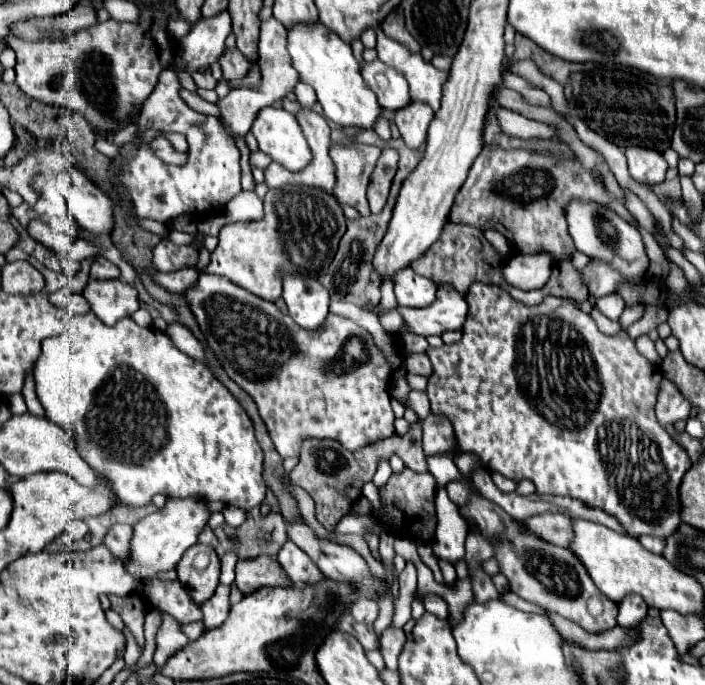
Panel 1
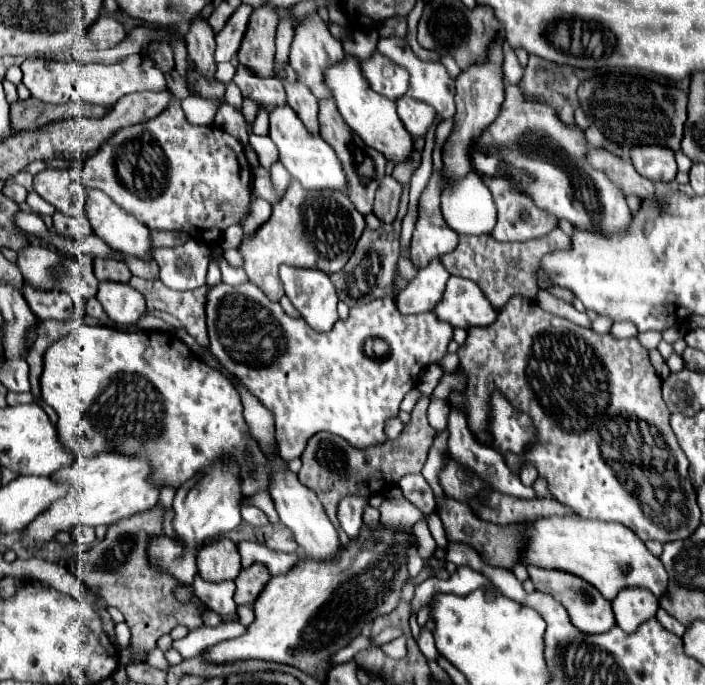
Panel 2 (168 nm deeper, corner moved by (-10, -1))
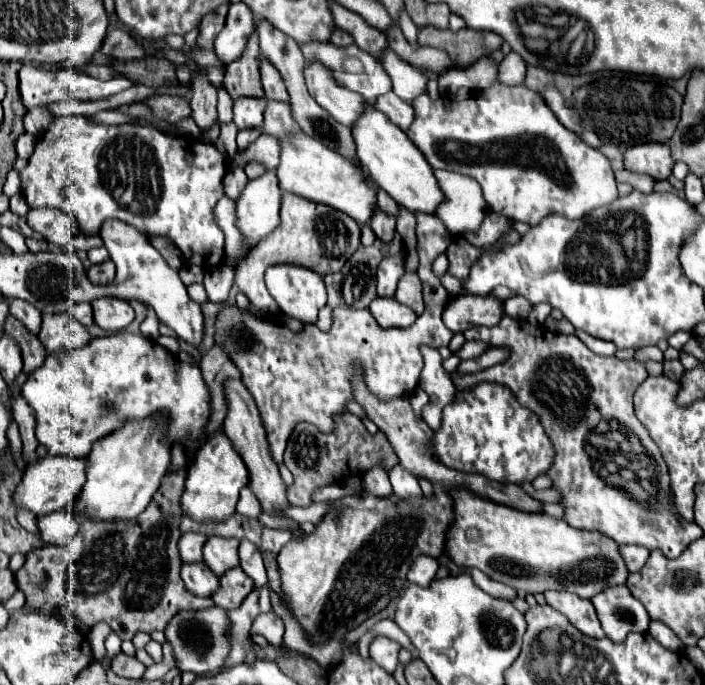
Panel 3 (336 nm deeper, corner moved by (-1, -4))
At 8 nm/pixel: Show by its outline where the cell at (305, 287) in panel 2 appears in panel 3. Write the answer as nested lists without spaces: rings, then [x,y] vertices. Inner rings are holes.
[[[277,264],[271,266],[265,272],[265,284],[273,300],[279,304],[281,312],[287,316],[297,318],[303,324],[315,324],[317,322],[317,312],[327,304],[327,292],[323,284],[323,276],[317,272],[303,268],[303,266],[293,266],[293,264]]]

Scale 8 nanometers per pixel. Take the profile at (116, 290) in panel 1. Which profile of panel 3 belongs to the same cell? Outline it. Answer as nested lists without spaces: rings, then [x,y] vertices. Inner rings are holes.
[[[115,296],[95,298],[91,302],[91,306],[93,306],[95,324],[107,332],[117,332],[117,330],[125,328],[127,324],[131,324],[135,318],[131,304],[127,300],[115,298]]]

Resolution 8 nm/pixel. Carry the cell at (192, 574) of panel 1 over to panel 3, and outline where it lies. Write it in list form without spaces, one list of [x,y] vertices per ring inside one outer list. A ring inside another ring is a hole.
[[[211,536],[211,538],[207,538],[207,542],[203,546],[203,562],[217,576],[223,576],[227,570],[239,566],[237,548],[239,548],[239,540],[237,538]]]

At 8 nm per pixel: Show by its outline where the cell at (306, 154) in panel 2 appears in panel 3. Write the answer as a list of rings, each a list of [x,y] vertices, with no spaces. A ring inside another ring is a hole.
[[[267,100],[263,132],[269,136],[275,136],[279,140],[281,156],[279,156],[279,166],[277,166],[277,178],[279,178],[279,184],[283,190],[293,192],[293,194],[313,200],[313,202],[333,206],[333,208],[349,214],[359,224],[369,222],[377,196],[375,196],[375,188],[367,182],[367,174],[353,162],[339,158],[337,152],[329,150],[319,140],[305,134],[301,130],[301,126],[297,126],[297,122],[291,114],[291,108],[287,104]]]

